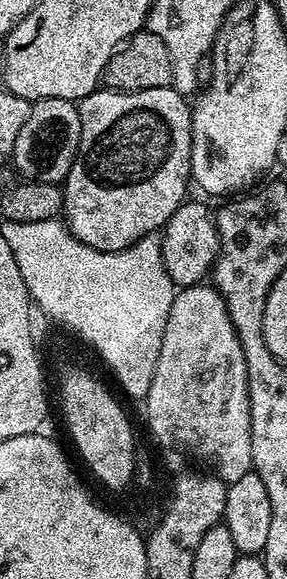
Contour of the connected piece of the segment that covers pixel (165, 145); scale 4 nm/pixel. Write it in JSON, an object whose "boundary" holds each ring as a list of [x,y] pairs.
{"boundary":[[[170,85],[142,91],[98,89],[80,100],[79,110],[79,149],[63,184],[63,222],[74,237],[89,247],[100,251],[127,249],[144,235],[160,232],[175,209],[186,202],[185,190],[191,187],[189,162],[193,144],[190,104]]]}

